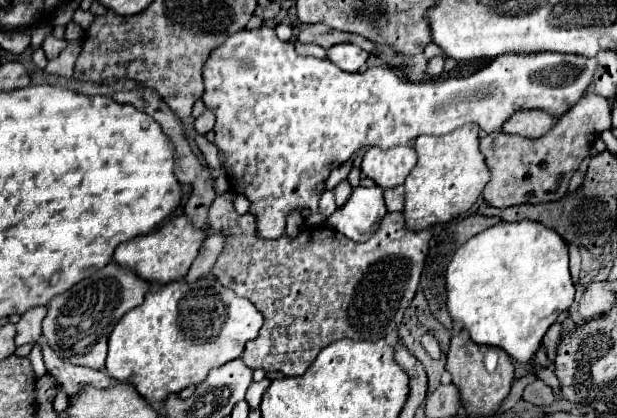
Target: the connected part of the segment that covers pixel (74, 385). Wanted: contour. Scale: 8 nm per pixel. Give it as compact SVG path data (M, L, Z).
M43 337L39 343L43 347L43 359L45 359L45 367L47 367L49 375L53 375L59 381L59 385L63 387L63 391L69 399L73 399L79 393L79 389L83 389L85 385L91 385L97 389L111 387L111 379L107 377L105 371L93 371L93 369L69 365L67 361L61 361L61 357L57 357L53 353L53 349L47 347L47 341Z

